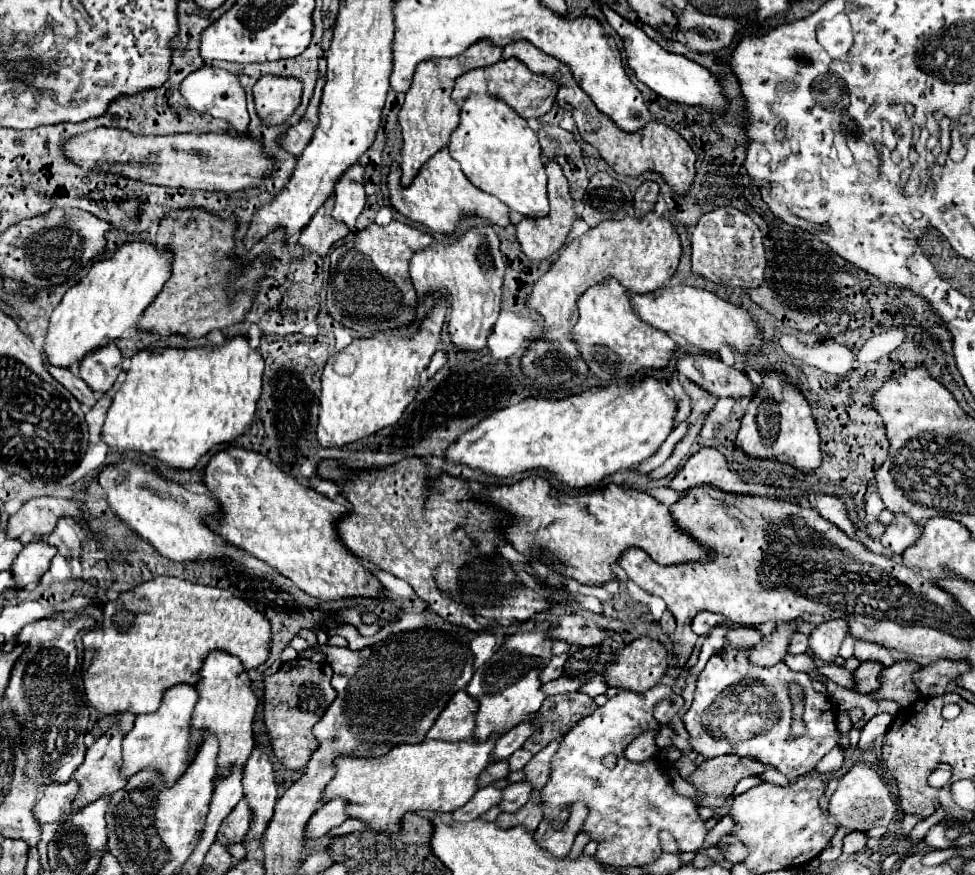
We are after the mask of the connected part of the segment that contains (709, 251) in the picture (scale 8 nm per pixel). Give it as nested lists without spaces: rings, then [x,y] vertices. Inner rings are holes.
[[[734,207],[704,213],[692,231],[692,271],[718,285],[758,287],[764,283],[764,245],[758,225]]]

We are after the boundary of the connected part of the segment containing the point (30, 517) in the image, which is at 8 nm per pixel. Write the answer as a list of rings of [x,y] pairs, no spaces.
[[[36,497],[26,501],[14,515],[8,519],[6,537],[20,537],[24,531],[46,535],[54,529],[58,517],[80,517],[78,505],[62,497]]]

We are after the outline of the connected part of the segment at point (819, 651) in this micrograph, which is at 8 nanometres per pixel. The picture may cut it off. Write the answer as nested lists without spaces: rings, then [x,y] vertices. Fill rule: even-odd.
[[[832,619],[826,623],[820,623],[812,635],[810,635],[810,651],[822,659],[832,663],[838,657],[840,645],[848,635],[848,625],[844,619]]]

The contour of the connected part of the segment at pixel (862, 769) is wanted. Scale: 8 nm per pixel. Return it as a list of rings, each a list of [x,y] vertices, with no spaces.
[[[856,763],[838,783],[838,789],[830,797],[830,813],[848,831],[868,831],[876,825],[888,825],[896,813],[896,799],[882,777],[866,763]]]

